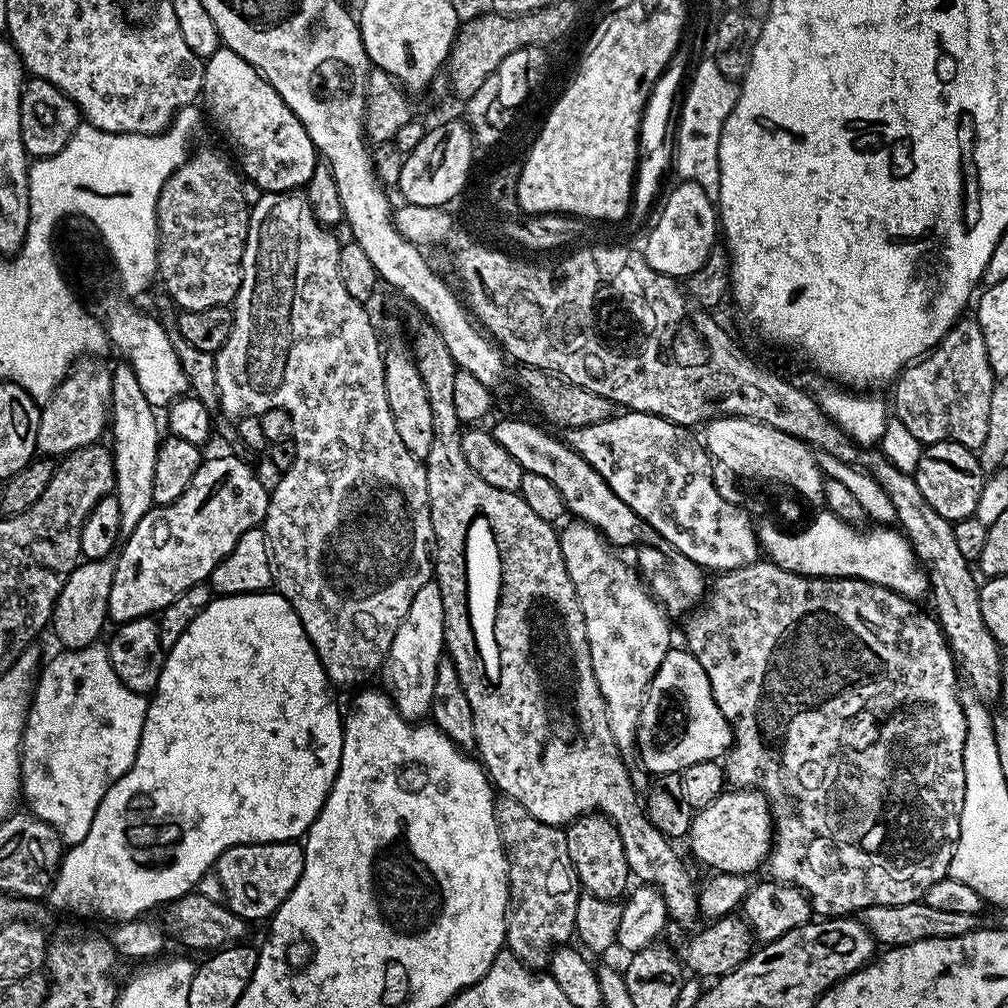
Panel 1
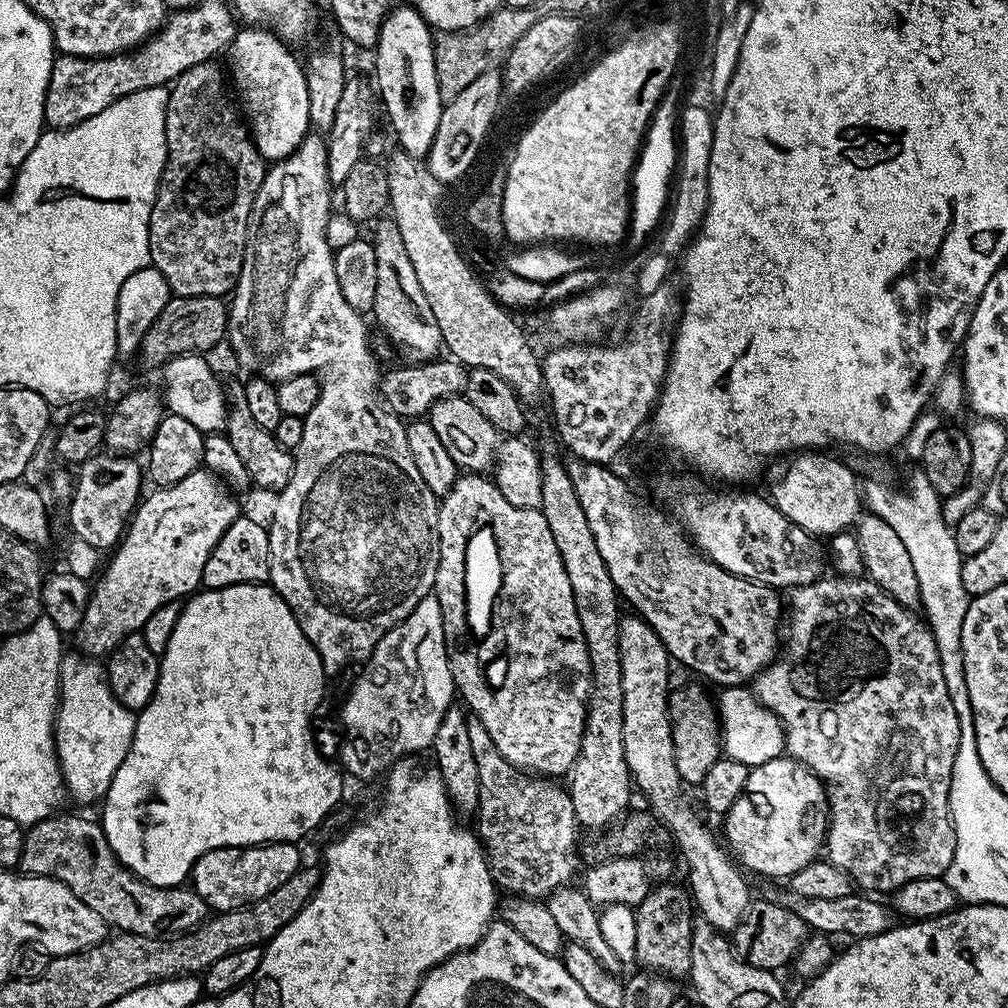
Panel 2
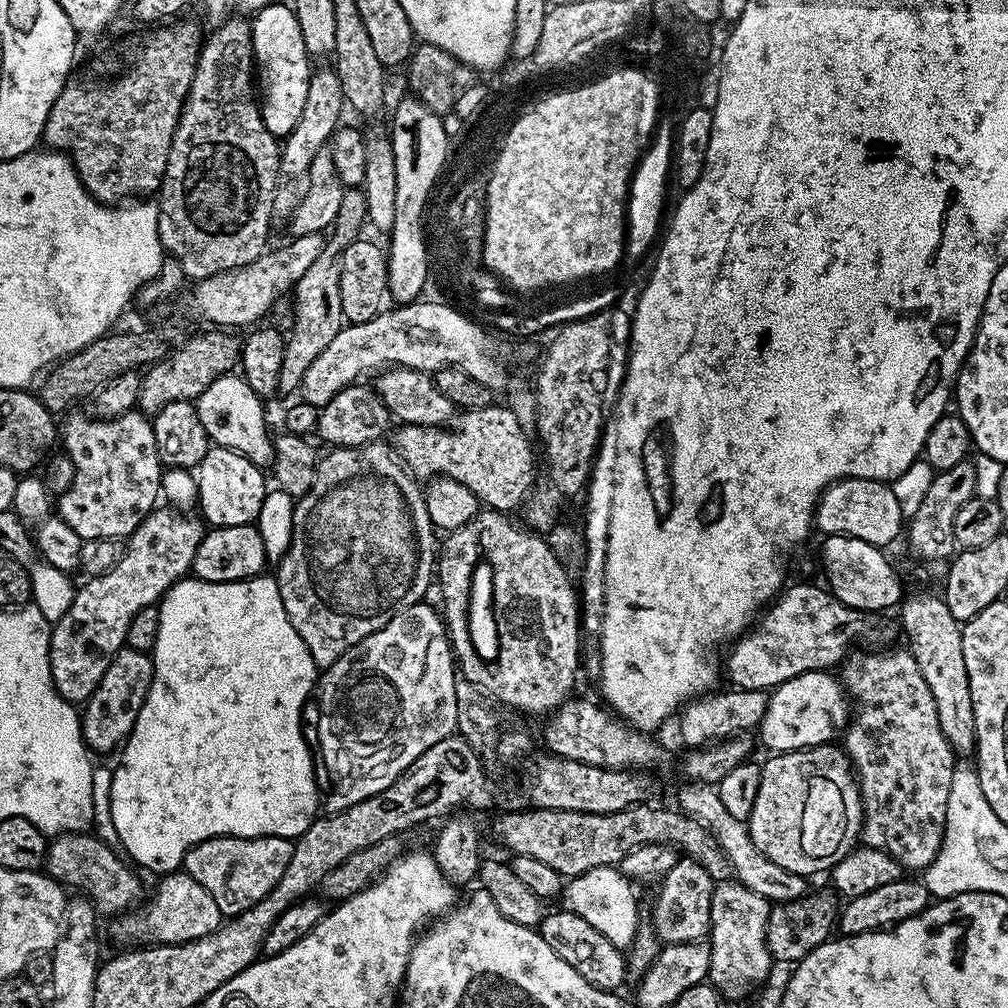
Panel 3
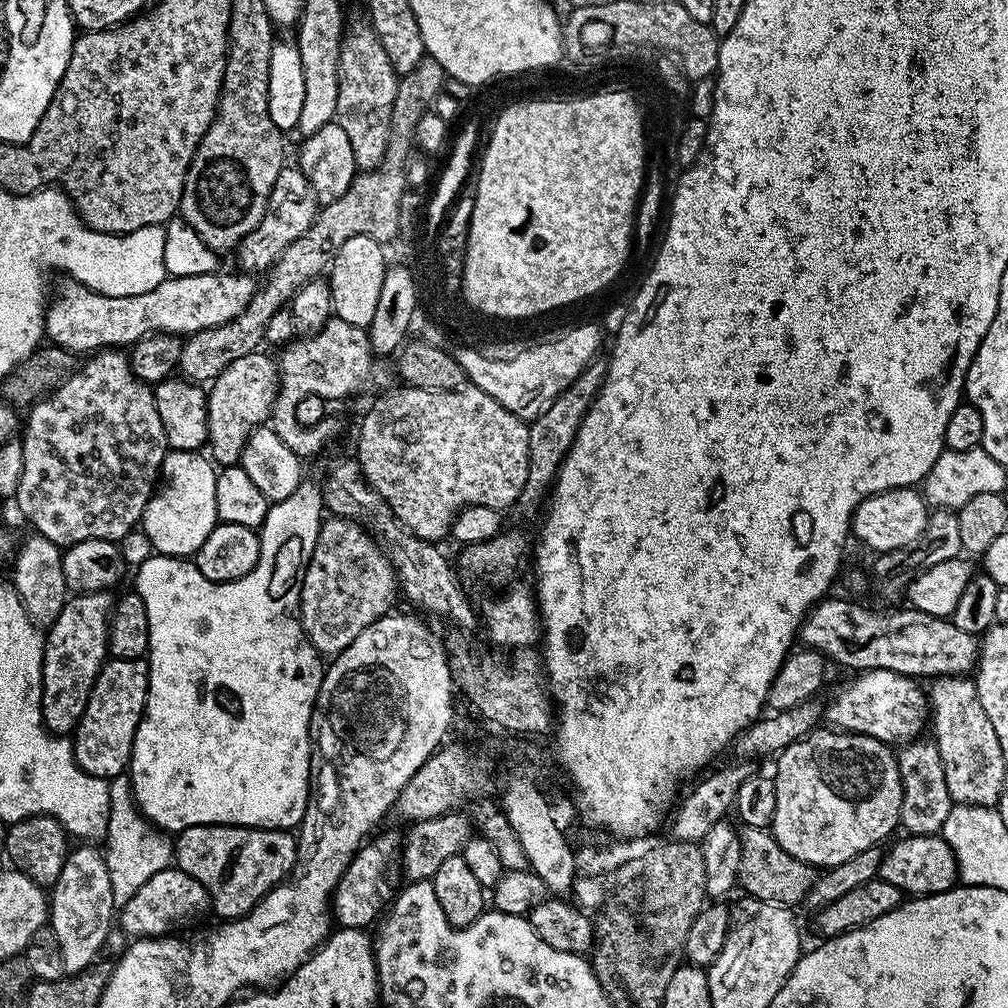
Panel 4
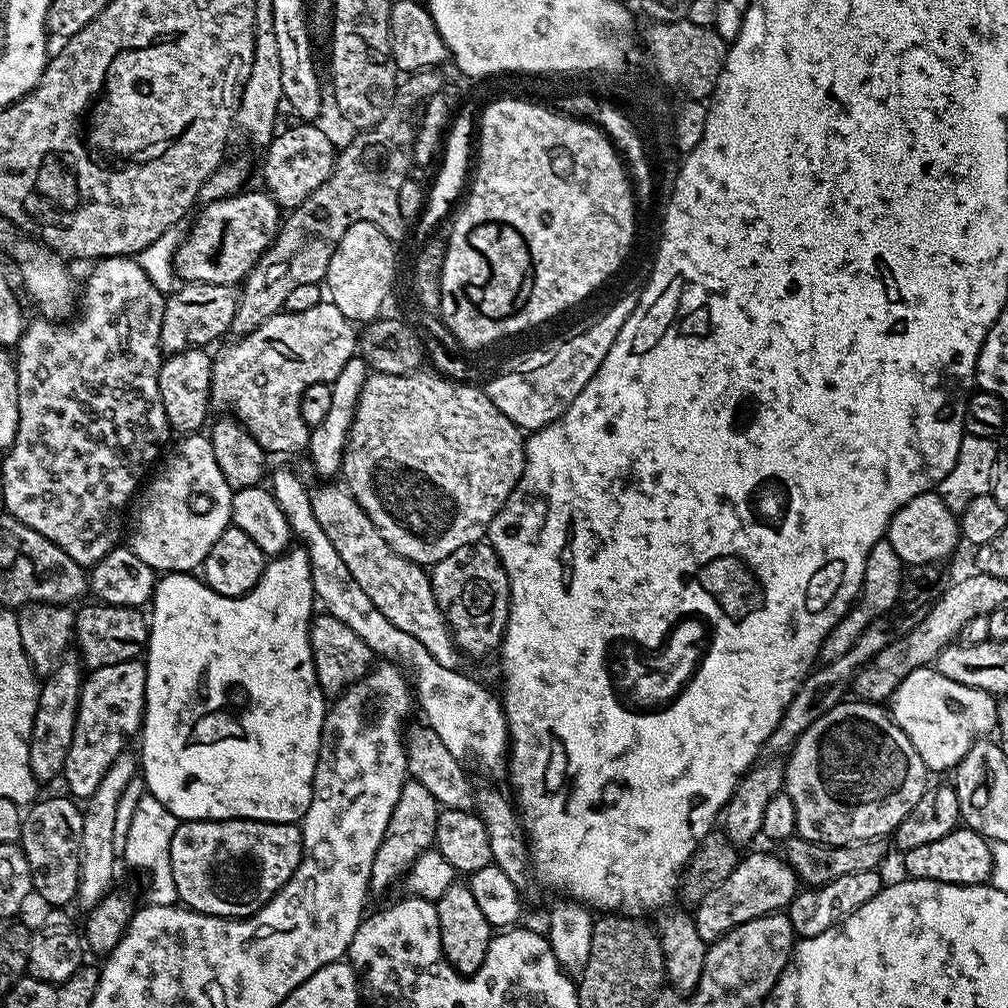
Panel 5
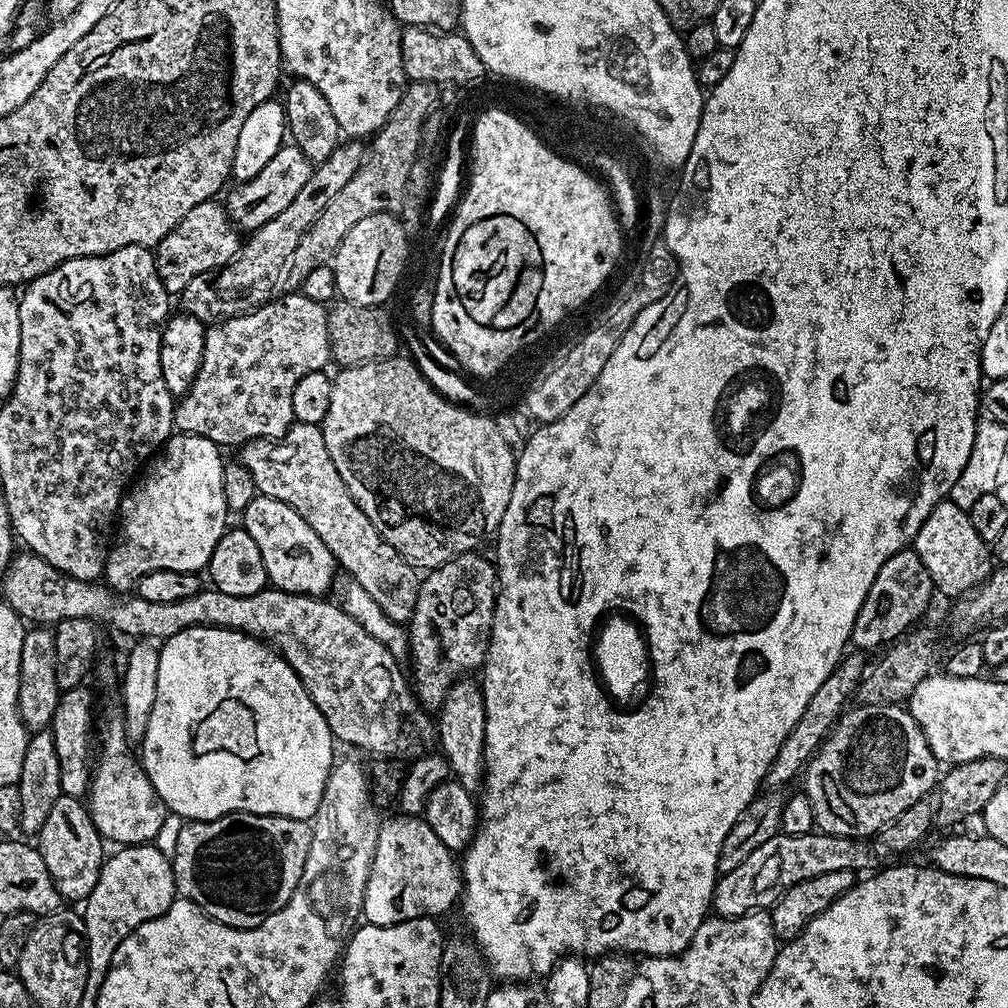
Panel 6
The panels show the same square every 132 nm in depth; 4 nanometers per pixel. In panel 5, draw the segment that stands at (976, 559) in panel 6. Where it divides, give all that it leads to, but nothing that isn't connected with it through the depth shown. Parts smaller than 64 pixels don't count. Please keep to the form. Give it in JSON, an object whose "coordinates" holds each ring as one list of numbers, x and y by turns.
{"coordinates":[[935,491,927,492,921,496,916,496,908,504,903,504,892,516,892,521,888,523,886,539,890,546,894,548,904,566,919,566,921,564,932,564,936,560,944,560,956,548,956,543,961,543,960,526,957,513,948,508,946,502]]}

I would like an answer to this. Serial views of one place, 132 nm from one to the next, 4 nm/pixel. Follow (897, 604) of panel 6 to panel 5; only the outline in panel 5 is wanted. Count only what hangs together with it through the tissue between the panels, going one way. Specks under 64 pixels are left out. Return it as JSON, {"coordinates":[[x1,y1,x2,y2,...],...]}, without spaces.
{"coordinates":[[887,539,879,540,878,543,871,547,867,554,860,599,824,639,818,657,821,663,836,661,846,654,846,651,850,650,851,646,854,646,854,642,861,636,862,630,868,624,871,624,879,616,887,615,896,607,903,591,905,576,902,571,904,571,904,565,897,554,894,553,894,548,890,546]]}

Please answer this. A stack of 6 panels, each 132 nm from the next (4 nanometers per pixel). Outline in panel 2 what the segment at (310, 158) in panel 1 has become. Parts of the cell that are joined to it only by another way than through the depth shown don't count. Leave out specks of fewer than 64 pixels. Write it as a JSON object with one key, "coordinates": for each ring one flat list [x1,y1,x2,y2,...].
{"coordinates":[[244,26,237,31,236,37,233,38,232,45,226,53,226,59,228,59,226,68,230,73,235,95,238,97,239,107,246,117,252,142,259,150,261,157,268,162,286,159,310,132,308,121,310,118,310,98,307,97,305,69,302,67,301,61,300,64,296,61,296,56,291,51,295,52,285,41,268,29]]}

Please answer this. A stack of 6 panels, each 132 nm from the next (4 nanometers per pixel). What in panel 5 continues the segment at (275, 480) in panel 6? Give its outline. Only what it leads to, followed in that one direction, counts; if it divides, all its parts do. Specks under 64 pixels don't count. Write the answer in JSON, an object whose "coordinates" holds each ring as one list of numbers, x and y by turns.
{"coordinates":[[324,482,321,483,324,484,321,488,311,489,313,514,333,542,334,549,338,550,338,555,345,562,354,582,362,586,363,593,374,602,383,617,398,626,399,630,418,638,442,666,456,668,458,649,444,611,434,598,431,575,421,565,399,556,386,542,386,538,382,538,378,526,370,522,347,487,332,483,336,482]]}

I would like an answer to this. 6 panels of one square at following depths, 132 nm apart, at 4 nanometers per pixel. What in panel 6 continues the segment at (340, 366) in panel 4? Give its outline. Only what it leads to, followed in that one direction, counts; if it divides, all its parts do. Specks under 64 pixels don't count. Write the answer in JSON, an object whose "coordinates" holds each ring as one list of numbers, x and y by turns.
{"coordinates":[[301,292,275,297,251,312,217,321,205,329,202,366,191,390,173,407,173,425,183,435,206,437,221,448,238,448,257,439,276,440,295,423,291,395,298,378,323,371,330,361,327,307]]}

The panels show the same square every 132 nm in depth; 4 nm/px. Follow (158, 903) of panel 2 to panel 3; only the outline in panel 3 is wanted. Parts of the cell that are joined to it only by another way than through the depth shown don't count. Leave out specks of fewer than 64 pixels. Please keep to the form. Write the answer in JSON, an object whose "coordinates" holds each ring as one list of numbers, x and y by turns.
{"coordinates":[[63,832,48,845,46,872,57,884,69,889,77,888,80,891,77,893,90,897,97,913,123,914,139,905,142,900,140,880,128,869,123,859,125,860,125,857,113,845,100,840,96,834]]}

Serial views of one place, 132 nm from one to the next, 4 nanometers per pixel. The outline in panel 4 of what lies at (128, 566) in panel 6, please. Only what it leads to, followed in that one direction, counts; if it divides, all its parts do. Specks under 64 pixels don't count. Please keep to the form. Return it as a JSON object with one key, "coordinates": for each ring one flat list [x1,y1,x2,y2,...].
{"coordinates":[[169,450,160,467,162,483,144,507,144,536,161,556,191,557,216,529,216,477,218,468,200,452]]}

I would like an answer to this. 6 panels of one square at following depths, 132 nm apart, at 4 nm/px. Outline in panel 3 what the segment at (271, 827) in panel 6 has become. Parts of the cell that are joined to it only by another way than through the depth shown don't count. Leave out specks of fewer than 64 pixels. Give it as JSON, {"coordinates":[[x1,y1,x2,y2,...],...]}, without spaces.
{"coordinates":[[215,836,184,853,183,871,210,892,224,918,237,916,274,890,290,866,293,841,287,836]]}

